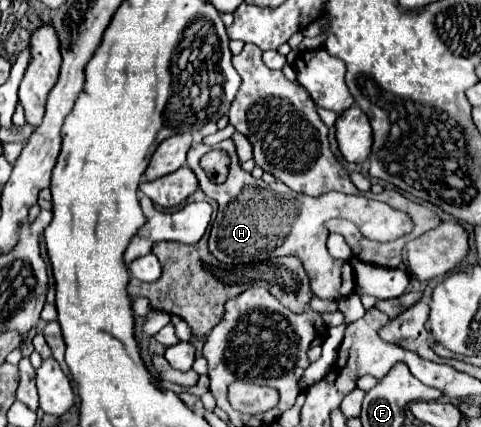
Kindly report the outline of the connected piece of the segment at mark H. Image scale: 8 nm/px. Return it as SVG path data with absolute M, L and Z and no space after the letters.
M224 140L216 148L226 150L232 158L230 176L226 182L214 184L206 178L204 170L198 164L202 158L202 144L192 144L192 148L188 150L188 166L196 172L200 190L218 202L218 216L210 230L208 244L210 252L218 256L218 260L224 264L248 264L278 256L298 256L306 268L314 296L324 300L340 300L354 292L354 272L350 272L350 262L336 260L328 254L328 230L324 228L326 220L352 218L352 222L364 237L378 242L396 240L412 230L410 218L404 212L398 212L378 200L368 200L364 196L348 196L342 192L328 192L318 198L312 198L286 188L282 182L262 186L262 180L258 182L242 170L232 140Z

